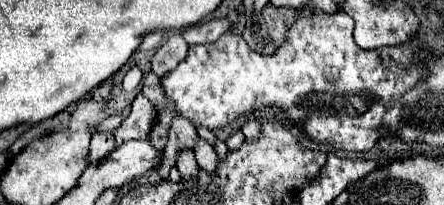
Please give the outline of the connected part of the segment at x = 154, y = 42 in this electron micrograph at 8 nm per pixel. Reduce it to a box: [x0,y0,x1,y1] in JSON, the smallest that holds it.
[139,30,165,50]

